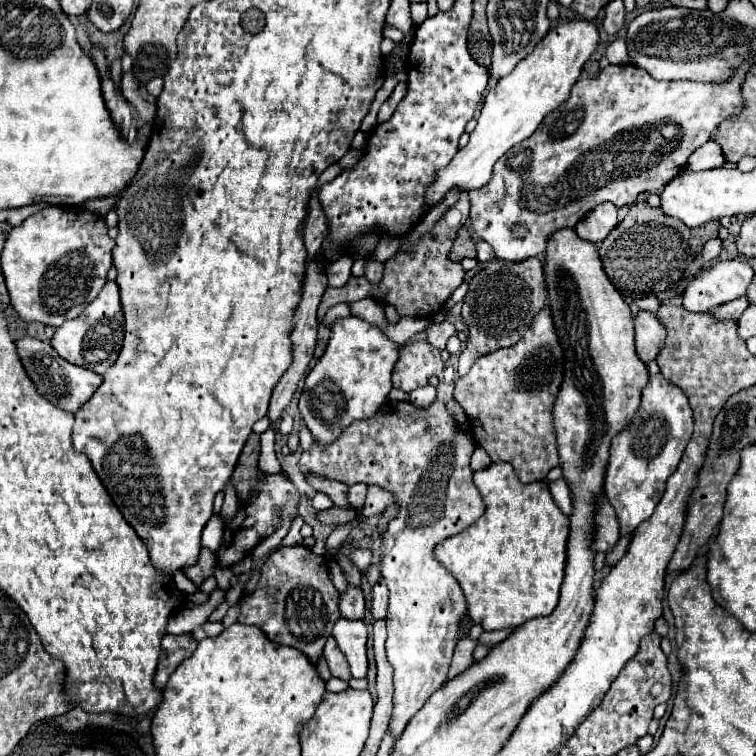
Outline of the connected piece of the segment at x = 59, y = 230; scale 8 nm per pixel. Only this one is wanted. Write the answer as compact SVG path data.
M47 206L31 214L23 224L9 230L1 254L1 268L5 274L13 308L25 322L37 320L55 328L61 326L65 320L77 318L105 286L105 276L107 270L111 268L111 250L113 250L113 240L107 234L105 218L85 208L63 210L61 206Z

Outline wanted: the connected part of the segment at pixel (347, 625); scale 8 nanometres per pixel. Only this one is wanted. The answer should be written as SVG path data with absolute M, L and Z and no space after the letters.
M339 618L333 628L333 638L339 644L339 650L345 654L351 676L365 678L367 676L367 626L363 620L347 620Z

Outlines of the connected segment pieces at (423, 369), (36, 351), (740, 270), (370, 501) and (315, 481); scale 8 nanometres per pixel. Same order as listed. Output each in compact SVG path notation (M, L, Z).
M413 340L401 348L401 358L393 370L393 386L411 392L443 370L441 354L427 340Z
M25 336L25 338L17 340L17 350L19 350L21 362L23 362L29 378L37 386L39 394L45 396L51 404L55 404L55 406L59 406L59 408L63 408L67 412L75 414L93 396L95 388L99 388L99 384L101 384L99 374L91 374L91 370L87 370L87 368L69 364L59 354L55 354L55 350L53 350L53 346L49 342L41 342L37 338Z
M721 260L689 282L683 306L691 312L707 312L747 292L753 268L747 260Z
M369 486L367 490L367 498L363 504L363 516L379 516L389 504L393 504L393 494L379 488L379 486Z
M305 474L305 480L319 492L325 492L333 502L335 506L339 508L351 508L349 502L347 502L347 484L343 482L335 482L335 480L329 480L329 478L321 478L319 474Z

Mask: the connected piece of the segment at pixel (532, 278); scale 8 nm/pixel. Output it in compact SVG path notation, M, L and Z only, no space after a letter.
M529 258L523 262L503 262L503 260L491 260L481 268L469 286L469 292L463 302L463 318L469 324L469 340L465 344L465 350L459 354L459 374L467 374L471 364L481 356L489 354L497 348L513 346L519 342L521 334L529 328L535 314L545 306L547 302L547 288L545 288L545 276L543 266L539 258Z

